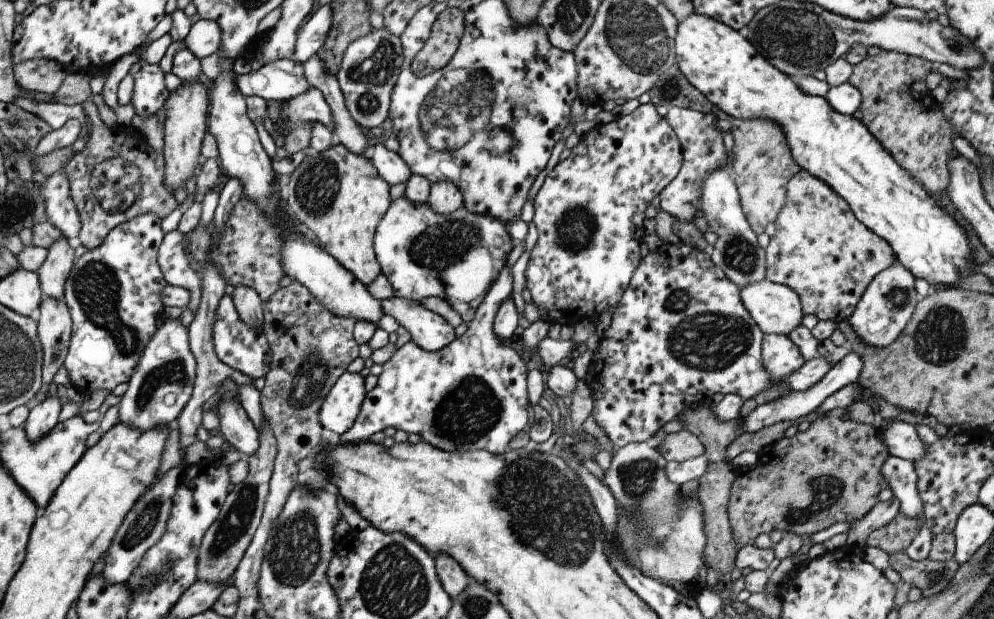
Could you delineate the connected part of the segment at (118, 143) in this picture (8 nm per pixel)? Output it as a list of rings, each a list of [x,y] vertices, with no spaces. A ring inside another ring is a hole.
[[[91,98],[83,101],[83,112],[88,126],[87,140],[81,151],[76,153],[62,168],[69,183],[69,198],[78,212],[81,228],[75,243],[80,243],[85,250],[97,248],[107,233],[137,215],[151,213],[160,219],[169,215],[177,206],[171,192],[164,186],[164,158],[161,152],[155,152],[143,139],[137,128],[132,126],[107,127],[99,119],[97,109]]]

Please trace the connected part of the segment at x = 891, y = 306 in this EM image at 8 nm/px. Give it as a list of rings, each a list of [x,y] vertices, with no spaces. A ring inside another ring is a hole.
[[[897,260],[877,273],[877,276],[867,284],[859,302],[845,322],[857,334],[857,340],[869,348],[883,348],[891,344],[901,334],[913,312],[915,303],[920,299],[913,289],[913,276]]]

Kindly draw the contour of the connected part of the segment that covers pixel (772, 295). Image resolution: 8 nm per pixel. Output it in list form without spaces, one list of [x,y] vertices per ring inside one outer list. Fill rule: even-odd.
[[[751,282],[739,290],[741,302],[762,333],[787,336],[801,324],[803,312],[798,296],[785,285]]]

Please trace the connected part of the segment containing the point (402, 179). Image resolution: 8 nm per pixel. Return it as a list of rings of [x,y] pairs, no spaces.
[[[359,126],[359,130],[365,136],[365,140],[375,140],[373,146],[369,148],[368,155],[377,174],[389,185],[404,185],[412,172],[407,168],[407,164],[403,162],[403,159],[396,152],[387,150],[383,142],[378,140],[378,137],[370,134],[369,128]]]

